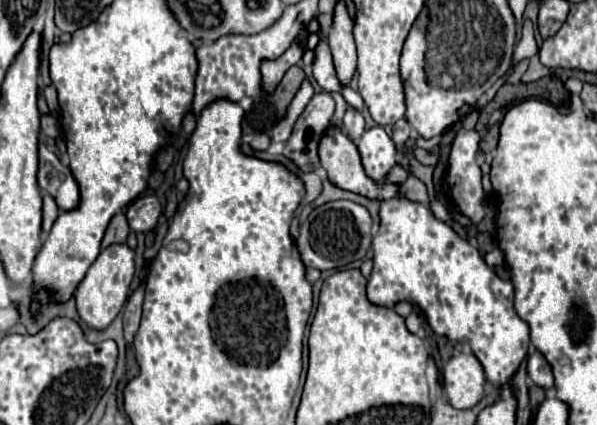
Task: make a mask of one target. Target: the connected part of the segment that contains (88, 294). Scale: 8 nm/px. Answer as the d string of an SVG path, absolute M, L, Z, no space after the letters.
M113 244L105 250L101 250L97 260L91 264L87 276L83 278L83 282L79 284L79 288L75 292L77 312L89 328L105 330L115 320L119 310L123 308L123 304L127 300L131 280L133 280L133 272L135 272L133 256L135 254L127 244Z

